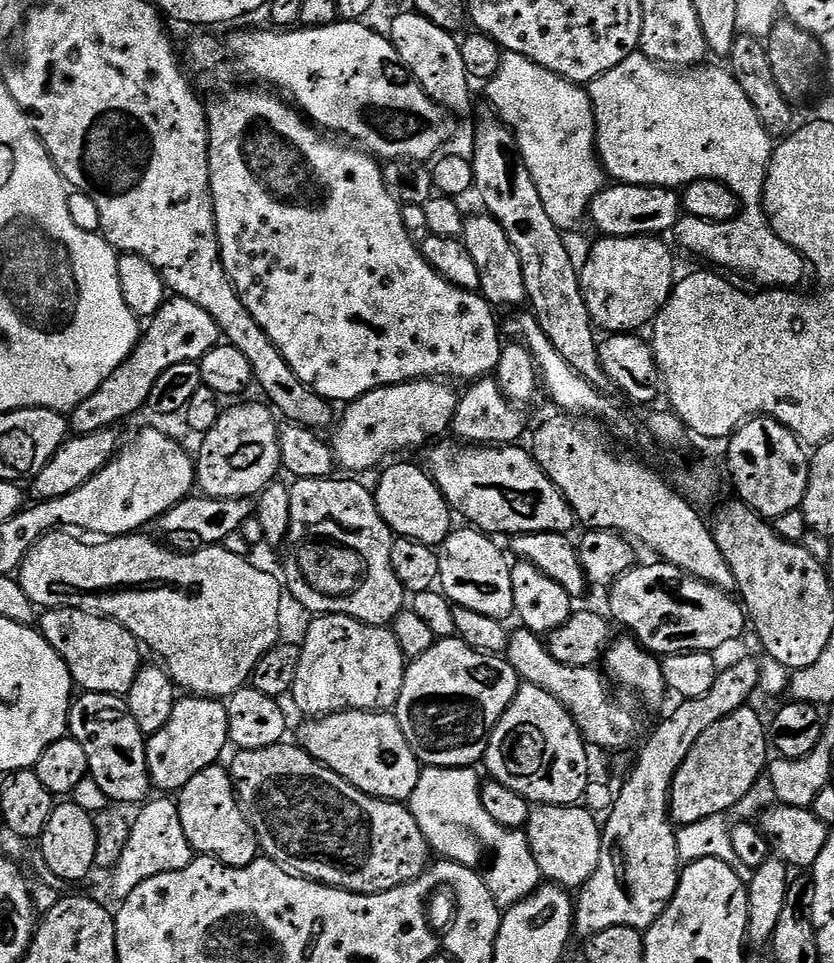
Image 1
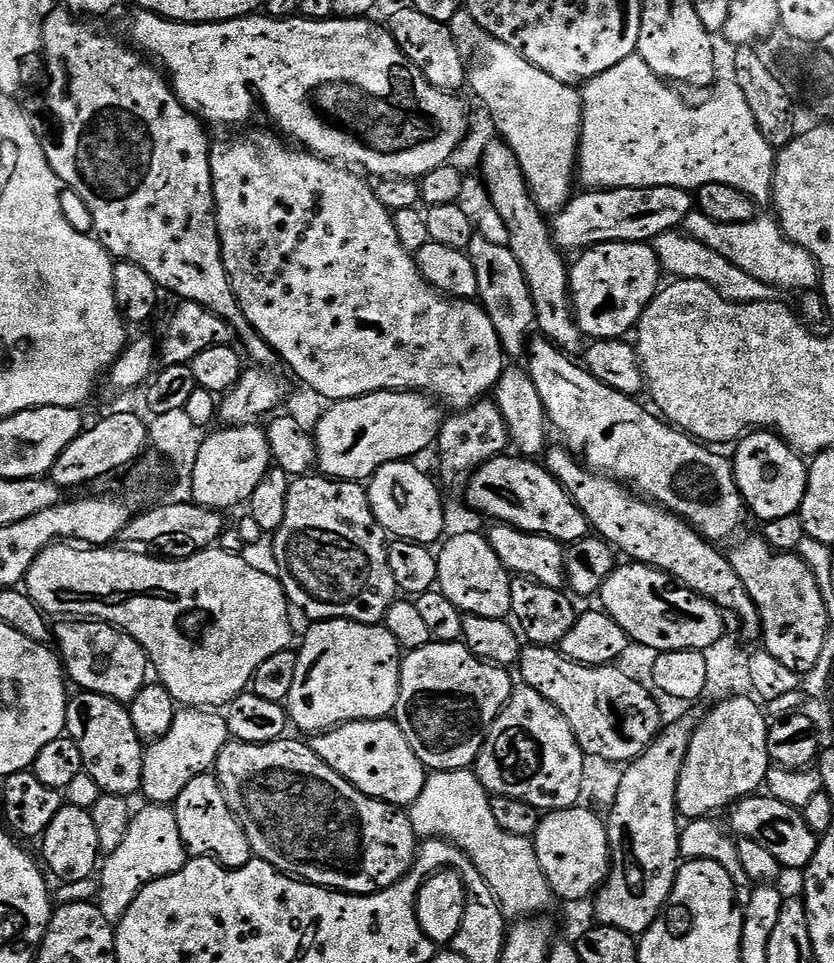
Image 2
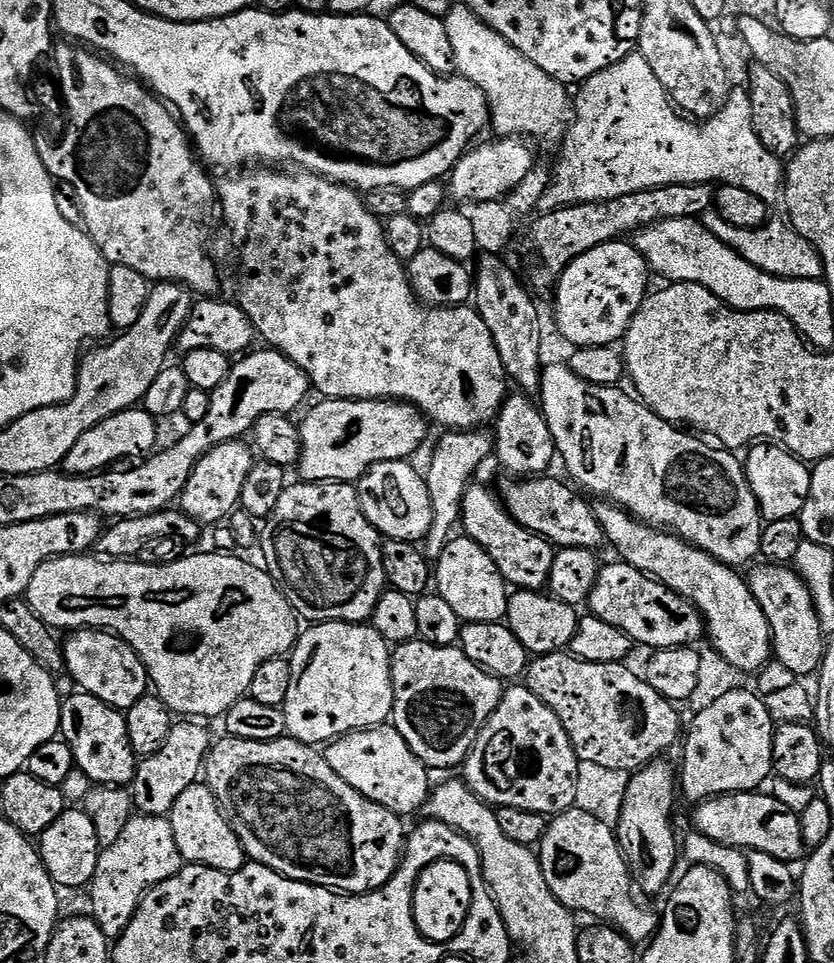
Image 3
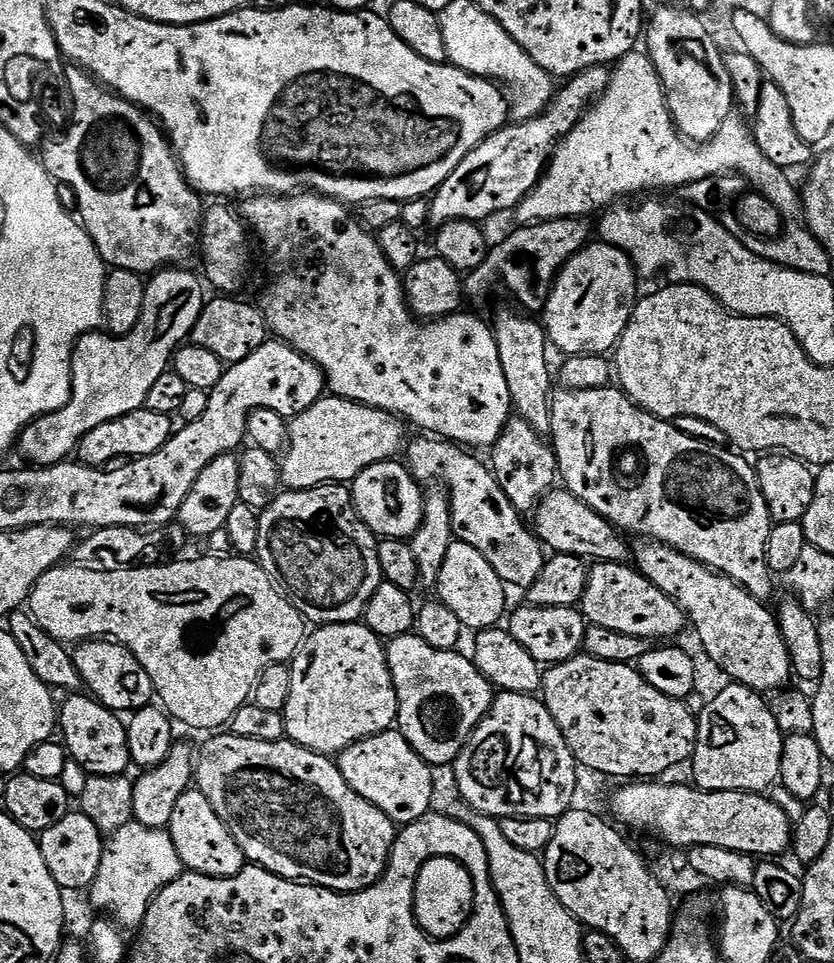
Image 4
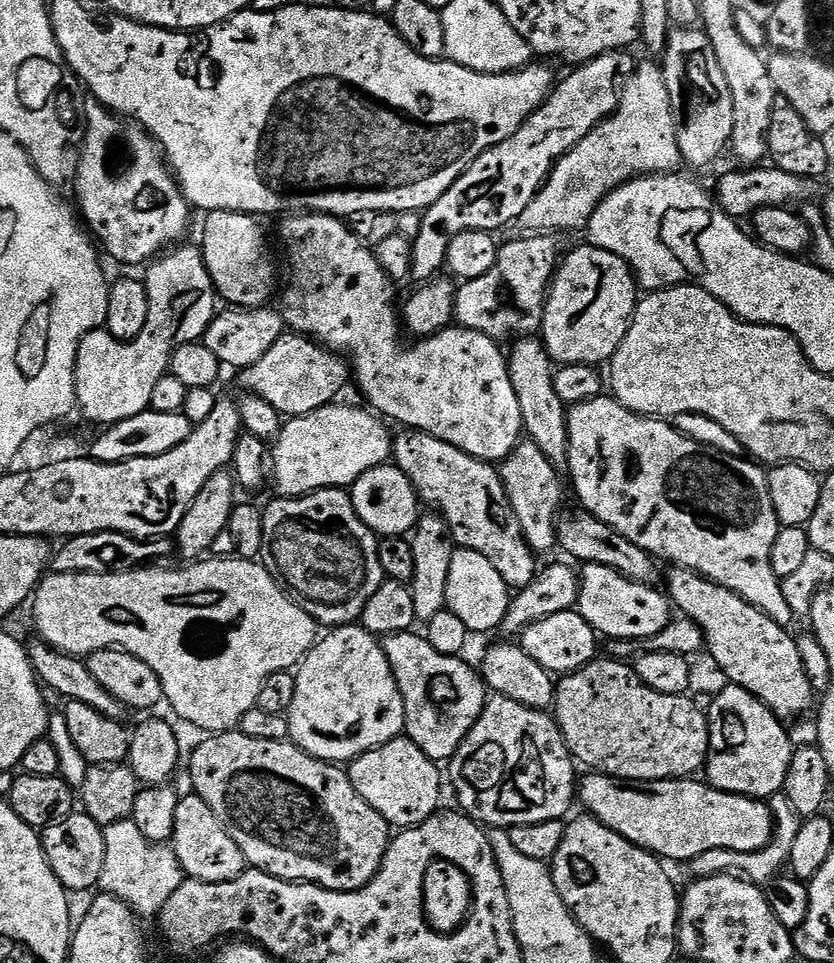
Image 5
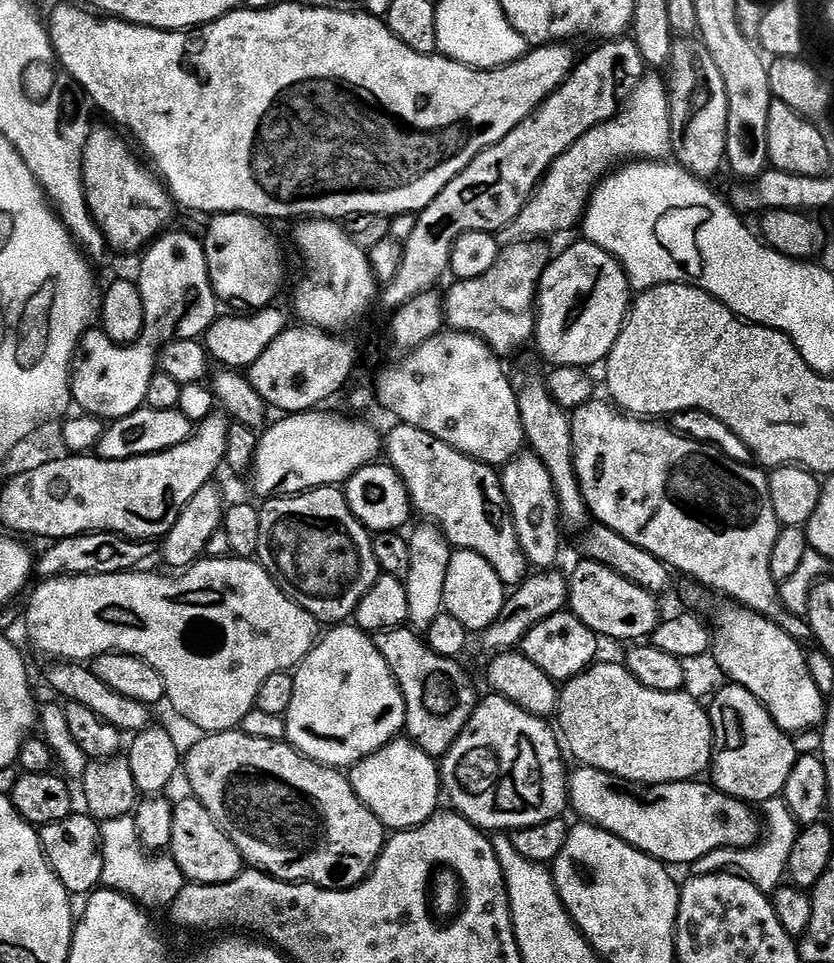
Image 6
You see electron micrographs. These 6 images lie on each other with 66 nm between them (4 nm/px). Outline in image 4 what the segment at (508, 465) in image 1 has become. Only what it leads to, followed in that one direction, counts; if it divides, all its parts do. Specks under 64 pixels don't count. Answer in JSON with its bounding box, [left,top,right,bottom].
[534,490,630,564]

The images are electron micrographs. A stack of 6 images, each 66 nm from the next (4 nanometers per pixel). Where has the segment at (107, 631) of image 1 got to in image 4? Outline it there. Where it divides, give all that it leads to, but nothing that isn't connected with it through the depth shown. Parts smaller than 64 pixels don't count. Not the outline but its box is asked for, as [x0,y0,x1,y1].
[74,638,153,714]

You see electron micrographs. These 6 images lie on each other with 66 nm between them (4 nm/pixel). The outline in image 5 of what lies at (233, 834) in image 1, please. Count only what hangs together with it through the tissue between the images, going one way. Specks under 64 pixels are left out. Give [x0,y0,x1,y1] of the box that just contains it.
[170,794,246,884]

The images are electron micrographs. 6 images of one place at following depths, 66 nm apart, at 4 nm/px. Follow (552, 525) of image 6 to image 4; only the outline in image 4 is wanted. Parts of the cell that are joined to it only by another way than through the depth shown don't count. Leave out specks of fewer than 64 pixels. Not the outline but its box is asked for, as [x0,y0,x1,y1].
[490,415,558,514]

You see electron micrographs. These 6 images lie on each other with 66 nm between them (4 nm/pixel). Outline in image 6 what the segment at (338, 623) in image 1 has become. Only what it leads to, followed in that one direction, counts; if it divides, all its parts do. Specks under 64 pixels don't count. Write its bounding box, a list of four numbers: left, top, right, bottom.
[286,624,406,770]

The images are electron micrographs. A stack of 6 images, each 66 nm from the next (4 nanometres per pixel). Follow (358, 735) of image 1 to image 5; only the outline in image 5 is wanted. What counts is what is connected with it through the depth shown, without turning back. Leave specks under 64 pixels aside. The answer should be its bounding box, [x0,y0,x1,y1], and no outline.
[346,738,442,830]

